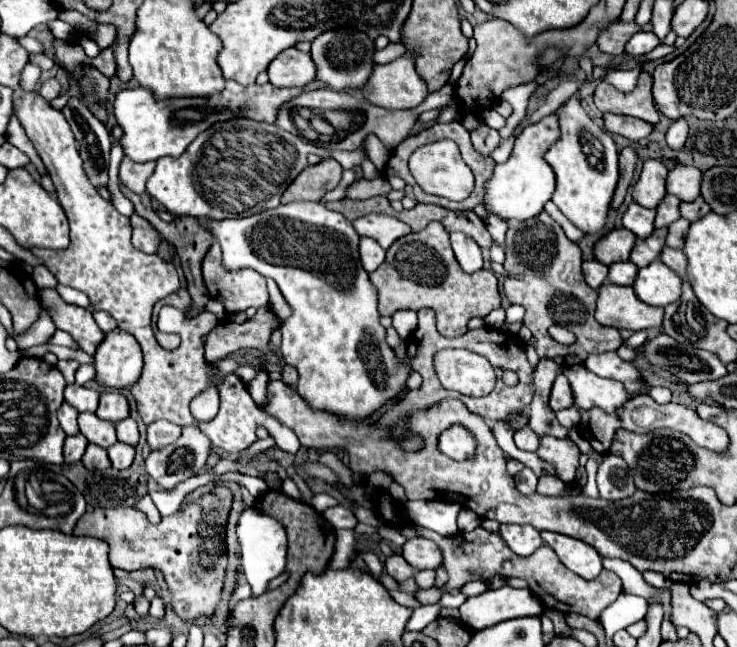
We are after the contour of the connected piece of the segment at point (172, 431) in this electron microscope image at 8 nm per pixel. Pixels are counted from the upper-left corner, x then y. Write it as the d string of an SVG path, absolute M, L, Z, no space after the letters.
M155 421L147 427L147 443L151 449L161 449L165 445L171 445L181 435L181 427L173 425L169 421Z

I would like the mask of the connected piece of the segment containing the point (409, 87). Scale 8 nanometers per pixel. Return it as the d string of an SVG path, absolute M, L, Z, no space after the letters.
M405 55L387 65L375 63L367 85L359 91L369 103L385 109L413 109L429 95L413 61Z

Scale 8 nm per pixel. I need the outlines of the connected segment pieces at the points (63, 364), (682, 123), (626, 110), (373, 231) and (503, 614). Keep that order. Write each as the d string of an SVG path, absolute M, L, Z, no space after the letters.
M59 361L57 367L63 373L63 377L65 377L67 383L75 383L75 371L79 369L79 363L77 361Z
M681 117L681 119L677 119L677 121L671 123L671 127L669 127L669 131L667 131L667 145L669 145L671 149L681 149L681 147L685 145L687 135L689 135L689 125L687 125L687 121Z
M641 73L637 79L637 87L631 93L621 93L609 83L599 83L595 89L595 105L605 113L619 113L619 115L631 115L639 117L647 123L659 121L659 111L655 107L653 95L651 95L653 79L649 73Z
M369 213L365 217L359 217L357 221L353 221L353 229L359 237L375 239L379 245L383 245L383 249L391 247L391 243L395 243L399 237L411 233L411 229L405 223L381 213Z
M511 585L487 589L483 595L469 597L459 607L463 623L473 629L485 629L505 619L539 617L543 611L545 605L529 589L513 589Z

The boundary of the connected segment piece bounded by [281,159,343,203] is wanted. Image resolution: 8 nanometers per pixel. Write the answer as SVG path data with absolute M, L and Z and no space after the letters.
M323 159L319 165L309 165L299 173L299 177L287 187L281 203L291 201L321 201L321 197L337 187L343 167L335 159Z

